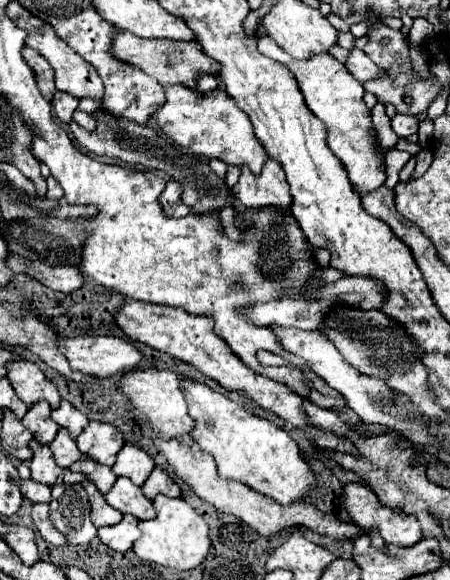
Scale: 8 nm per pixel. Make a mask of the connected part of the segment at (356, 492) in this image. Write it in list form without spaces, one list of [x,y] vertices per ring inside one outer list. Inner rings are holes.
[[[348,483],[344,487],[344,503],[352,519],[364,529],[364,531],[378,531],[386,543],[398,545],[398,547],[412,547],[422,539],[422,529],[418,517],[412,517],[410,513],[404,513],[400,509],[390,509],[380,503],[380,499],[374,495],[374,491],[366,485]]]

